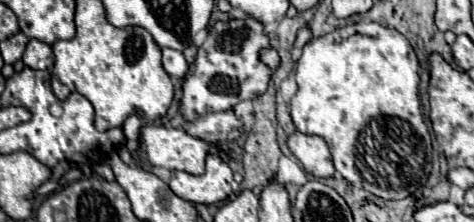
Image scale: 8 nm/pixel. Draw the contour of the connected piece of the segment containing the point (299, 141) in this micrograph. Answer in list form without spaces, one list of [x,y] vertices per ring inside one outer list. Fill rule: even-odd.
[[[295,131],[287,141],[291,153],[303,163],[305,171],[317,179],[333,177],[335,167],[327,143],[317,135],[303,135]]]

